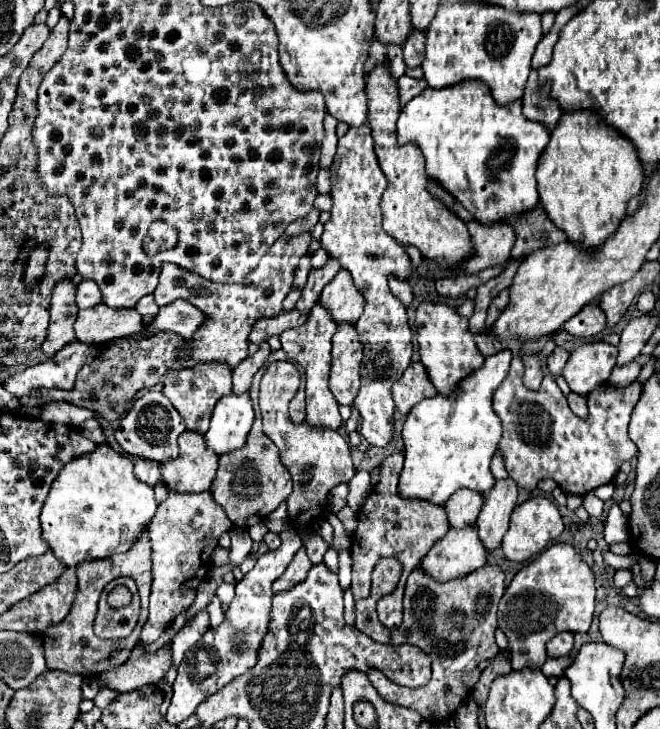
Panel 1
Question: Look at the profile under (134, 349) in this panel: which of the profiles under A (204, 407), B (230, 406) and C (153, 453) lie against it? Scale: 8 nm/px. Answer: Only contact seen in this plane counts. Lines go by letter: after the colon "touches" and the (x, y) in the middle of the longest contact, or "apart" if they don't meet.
A: touches (166, 376)
B: apart
C: touches (135, 398)

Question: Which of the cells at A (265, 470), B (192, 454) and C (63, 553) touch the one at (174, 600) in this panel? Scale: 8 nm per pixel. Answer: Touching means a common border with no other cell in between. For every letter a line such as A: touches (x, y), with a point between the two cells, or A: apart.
A: touches (221, 508)
B: touches (188, 494)
C: touches (152, 518)

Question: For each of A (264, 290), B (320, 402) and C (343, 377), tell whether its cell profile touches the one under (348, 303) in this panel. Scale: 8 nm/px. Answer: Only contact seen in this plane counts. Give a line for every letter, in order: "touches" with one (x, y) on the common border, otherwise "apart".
A: apart
B: touches (327, 313)
C: touches (346, 322)

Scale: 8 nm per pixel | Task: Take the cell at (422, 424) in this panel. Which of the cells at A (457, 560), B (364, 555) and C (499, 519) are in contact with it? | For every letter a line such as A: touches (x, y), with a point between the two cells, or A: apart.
A: apart
B: touches (407, 498)
C: touches (491, 489)

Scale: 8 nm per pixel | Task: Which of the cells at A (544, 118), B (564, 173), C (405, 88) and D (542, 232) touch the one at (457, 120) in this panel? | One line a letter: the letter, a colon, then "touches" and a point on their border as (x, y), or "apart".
A: touches (530, 119)
B: touches (536, 169)
C: touches (413, 97)
D: touches (522, 213)

